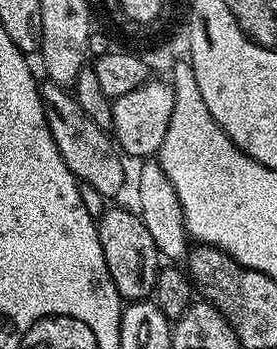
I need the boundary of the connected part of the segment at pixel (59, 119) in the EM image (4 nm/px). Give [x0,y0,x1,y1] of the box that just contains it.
[40,83,126,199]

